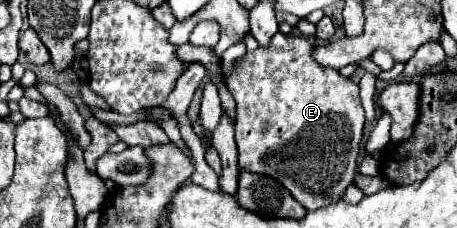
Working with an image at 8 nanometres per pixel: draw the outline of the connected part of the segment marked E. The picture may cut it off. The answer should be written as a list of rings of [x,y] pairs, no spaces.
[[[276,33],[270,49],[256,49],[246,53],[238,73],[230,77],[228,91],[236,99],[236,143],[238,165],[254,173],[270,175],[280,181],[308,211],[330,205],[332,197],[342,197],[344,189],[354,181],[356,159],[360,153],[360,139],[364,127],[364,109],[358,85],[342,77],[334,69],[314,65],[310,57],[312,43],[304,37]]]

